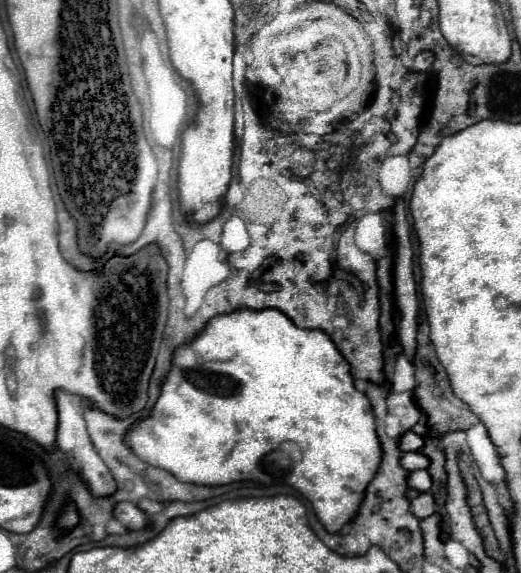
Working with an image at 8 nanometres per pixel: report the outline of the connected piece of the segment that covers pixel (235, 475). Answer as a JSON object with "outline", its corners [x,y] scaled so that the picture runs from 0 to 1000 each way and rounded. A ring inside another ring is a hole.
{"outline":[[[453,539],[407,553],[361,599],[345,602],[322,654],[307,668],[307,693],[292,721],[242,752],[242,773],[273,805],[326,822],[338,836],[376,846],[434,846],[488,836],[553,843],[595,874],[630,930],[649,930],[679,906],[699,853],[722,829],[733,780],[722,759],[714,707],[683,682],[672,637],[637,592],[610,574],[576,574],[534,539]],[[545,777],[545,815],[522,815],[514,794]]]}

